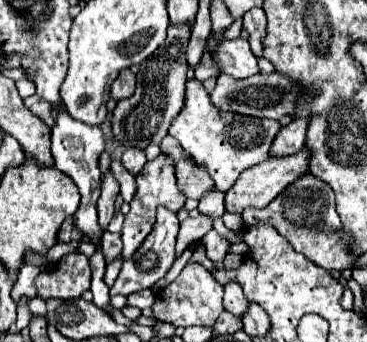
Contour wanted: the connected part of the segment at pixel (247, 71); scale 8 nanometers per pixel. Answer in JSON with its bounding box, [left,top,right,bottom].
[213,39,259,79]

